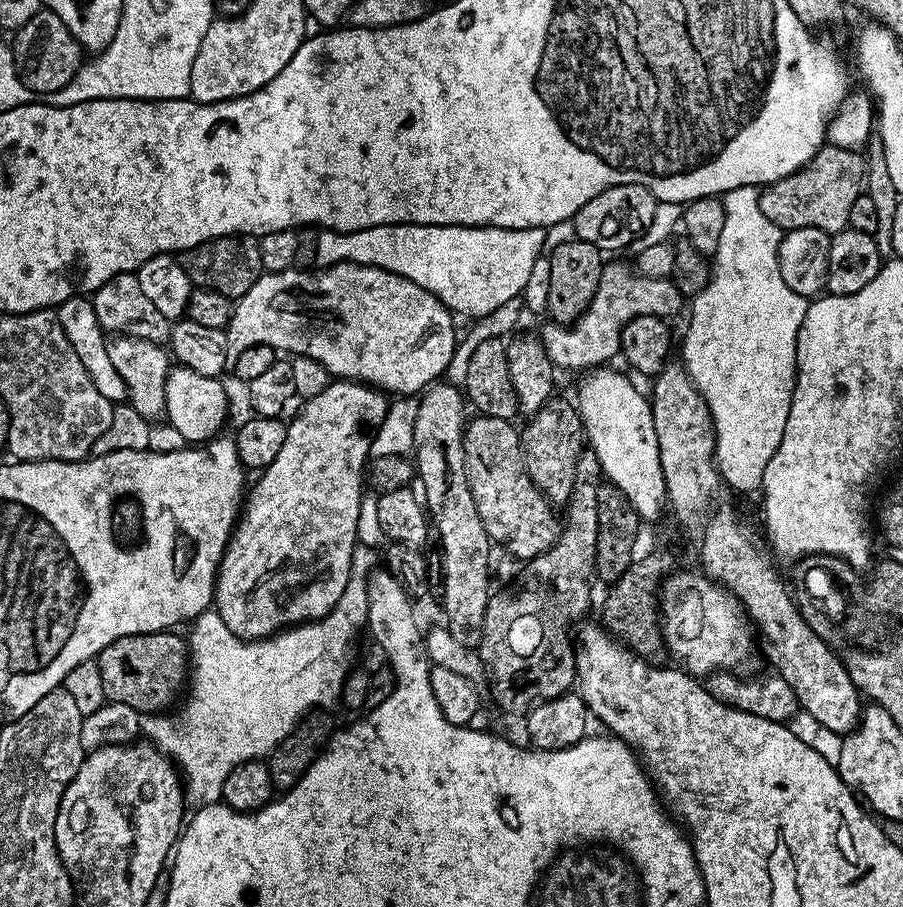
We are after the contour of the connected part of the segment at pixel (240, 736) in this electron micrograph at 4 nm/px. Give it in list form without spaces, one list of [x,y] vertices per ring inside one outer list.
[[[357,543],[354,554],[352,555],[352,577],[350,578],[350,582],[346,586],[346,590],[342,590],[342,598],[338,598],[338,602],[321,620],[310,620],[307,624],[297,624],[277,632],[274,636],[265,636],[263,640],[243,640],[242,638],[238,638],[228,629],[226,622],[222,622],[222,618],[214,610],[204,612],[196,617],[195,620],[191,621],[190,628],[192,628],[192,633],[187,633],[186,643],[190,653],[190,688],[192,684],[192,700],[185,704],[184,717],[182,717],[181,720],[176,720],[173,724],[168,720],[160,720],[157,722],[157,741],[155,740],[155,743],[179,765],[182,772],[182,767],[184,767],[185,773],[183,772],[183,775],[186,777],[186,804],[189,809],[195,810],[205,808],[211,804],[221,803],[224,783],[236,765],[244,764],[247,760],[271,756],[273,750],[283,745],[284,739],[292,735],[292,731],[296,729],[297,724],[299,724],[309,712],[327,709],[329,707],[327,704],[332,704],[335,700],[337,703],[337,701],[341,699],[344,691],[344,679],[347,678],[350,671],[350,665],[348,665],[348,663],[352,660],[352,643],[355,642],[356,635],[359,634],[360,628],[362,632],[362,629],[368,622],[367,579],[377,567],[376,555],[378,555],[377,549],[368,548],[362,543]]]

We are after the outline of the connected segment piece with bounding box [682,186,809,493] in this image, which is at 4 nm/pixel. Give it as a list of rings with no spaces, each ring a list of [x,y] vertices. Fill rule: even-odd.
[[[742,186],[723,193],[724,221],[722,222],[722,238],[718,238],[718,250],[714,254],[714,263],[710,268],[710,279],[707,286],[691,297],[692,317],[689,318],[688,329],[684,332],[682,363],[684,369],[688,371],[688,376],[694,382],[694,386],[708,403],[708,409],[712,415],[714,430],[716,431],[716,469],[720,472],[720,479],[733,493],[759,493],[761,491],[766,466],[770,462],[770,458],[774,458],[774,450],[778,450],[778,446],[782,442],[782,434],[786,430],[786,422],[790,418],[790,402],[796,385],[798,330],[802,326],[802,318],[809,306],[809,301],[805,297],[794,294],[794,290],[790,290],[786,286],[786,282],[782,282],[782,270],[778,270],[778,246],[780,245],[782,230],[778,226],[774,226],[774,222],[770,222],[770,218],[766,218],[766,214],[762,214],[760,194],[761,189],[756,186]]]

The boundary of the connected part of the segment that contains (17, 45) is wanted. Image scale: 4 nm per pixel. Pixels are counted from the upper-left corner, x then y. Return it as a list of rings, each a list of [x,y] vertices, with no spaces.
[[[41,10],[34,14],[34,18],[30,18],[30,22],[26,22],[26,26],[15,29],[14,36],[16,41],[11,41],[10,47],[16,73],[33,94],[57,92],[76,77],[82,63],[82,49],[74,34],[66,30],[58,14]]]

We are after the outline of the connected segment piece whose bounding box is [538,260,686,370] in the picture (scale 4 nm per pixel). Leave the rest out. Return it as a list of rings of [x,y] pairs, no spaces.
[[[616,260],[605,263],[602,270],[602,278],[598,282],[598,290],[594,294],[594,298],[588,303],[588,307],[584,309],[584,313],[580,315],[580,319],[575,324],[561,326],[555,322],[548,322],[541,332],[538,332],[538,339],[544,343],[546,354],[552,360],[553,365],[557,369],[563,368],[588,368],[584,370],[592,370],[597,366],[607,365],[612,362],[615,356],[621,351],[620,338],[631,320],[639,316],[659,316],[661,318],[669,318],[676,311],[686,304],[685,297],[680,295],[676,285],[671,279],[665,278],[646,278],[636,271],[631,263],[623,264],[622,261]]]

